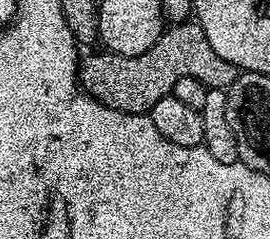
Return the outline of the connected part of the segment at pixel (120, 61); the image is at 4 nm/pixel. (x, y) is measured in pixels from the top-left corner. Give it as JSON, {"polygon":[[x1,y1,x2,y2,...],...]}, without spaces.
{"polygon":[[195,22,165,27,158,42,154,42,154,46,146,50,146,54,123,56,107,50,99,51,93,56,83,57,78,69,80,87,98,102,135,116,147,114,154,102,171,96,174,82,178,82,178,78,198,78,198,82,202,82,208,89,227,90,238,75,238,69,214,51,202,26]]}

